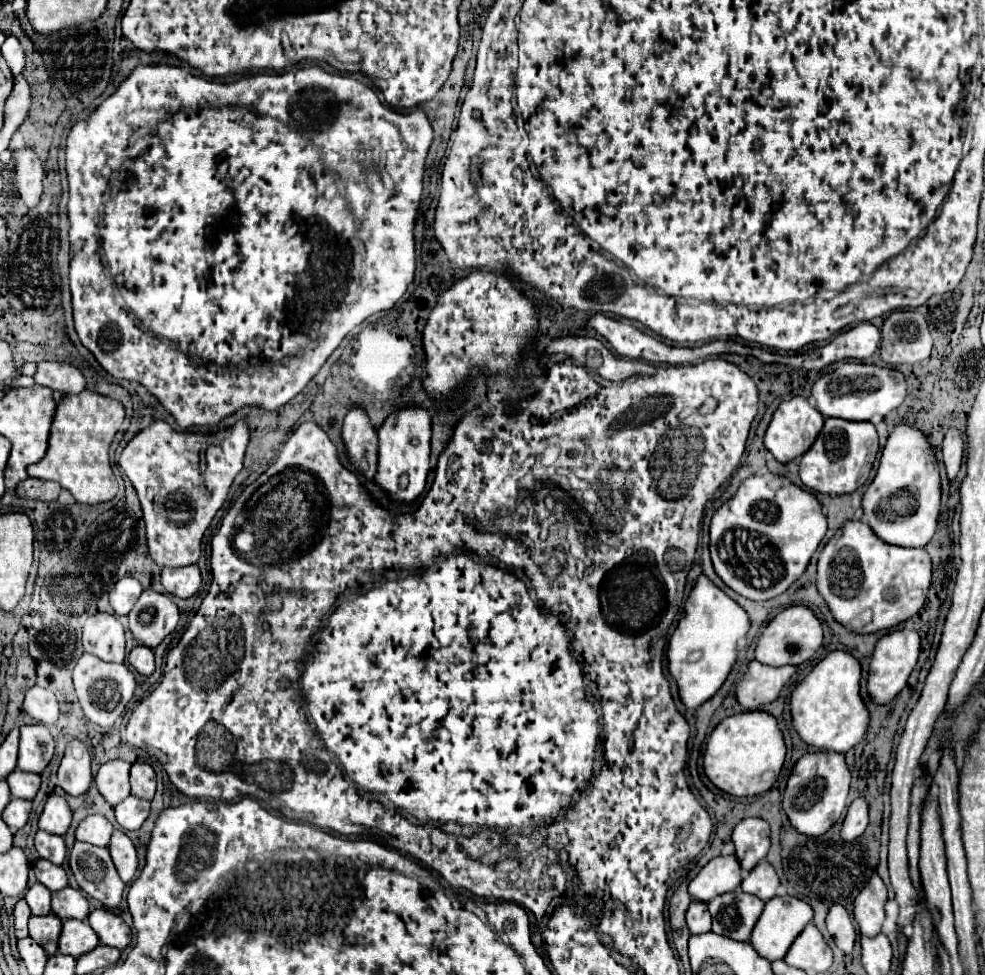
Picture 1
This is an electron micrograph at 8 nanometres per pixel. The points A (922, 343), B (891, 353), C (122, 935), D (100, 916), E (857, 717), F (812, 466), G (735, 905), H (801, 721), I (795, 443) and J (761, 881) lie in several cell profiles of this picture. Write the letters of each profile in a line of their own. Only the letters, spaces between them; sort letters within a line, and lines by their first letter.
A B
C D
E H
F
G
I
J

